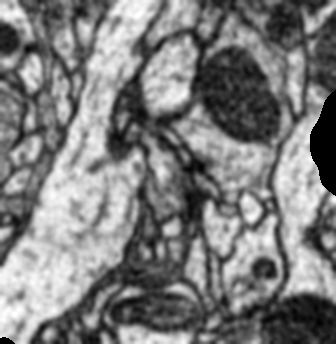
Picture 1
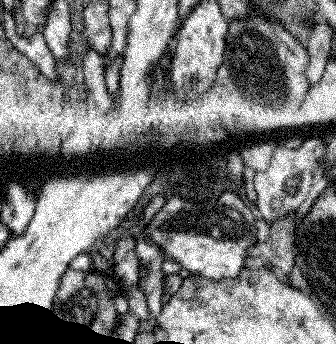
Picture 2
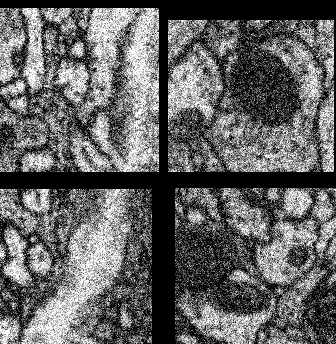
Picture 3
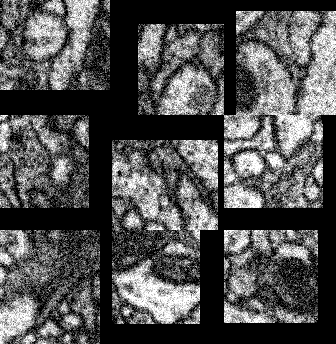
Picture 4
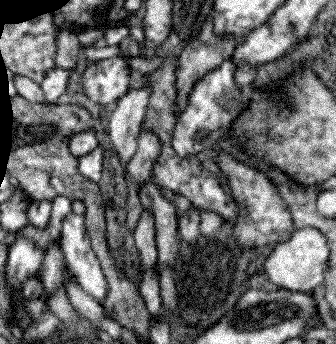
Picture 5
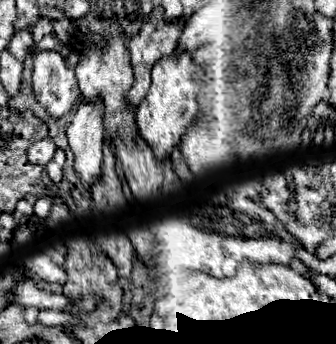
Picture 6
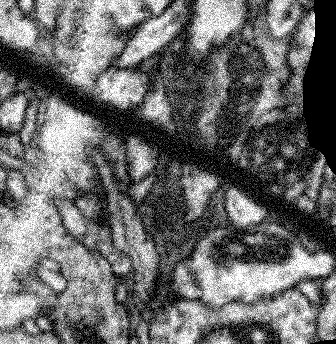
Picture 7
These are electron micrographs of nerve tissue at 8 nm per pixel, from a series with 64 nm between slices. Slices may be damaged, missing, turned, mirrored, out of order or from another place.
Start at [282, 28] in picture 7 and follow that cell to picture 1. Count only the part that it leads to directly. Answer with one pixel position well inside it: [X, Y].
[296, 59]

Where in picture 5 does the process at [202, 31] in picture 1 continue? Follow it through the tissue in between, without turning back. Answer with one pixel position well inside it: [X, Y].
[246, 75]

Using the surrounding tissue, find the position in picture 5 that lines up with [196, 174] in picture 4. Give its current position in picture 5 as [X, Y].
[261, 171]

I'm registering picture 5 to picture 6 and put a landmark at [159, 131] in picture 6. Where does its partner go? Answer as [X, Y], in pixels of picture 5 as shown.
[185, 146]

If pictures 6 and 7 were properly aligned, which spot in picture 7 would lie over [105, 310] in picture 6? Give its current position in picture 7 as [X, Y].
[102, 305]

